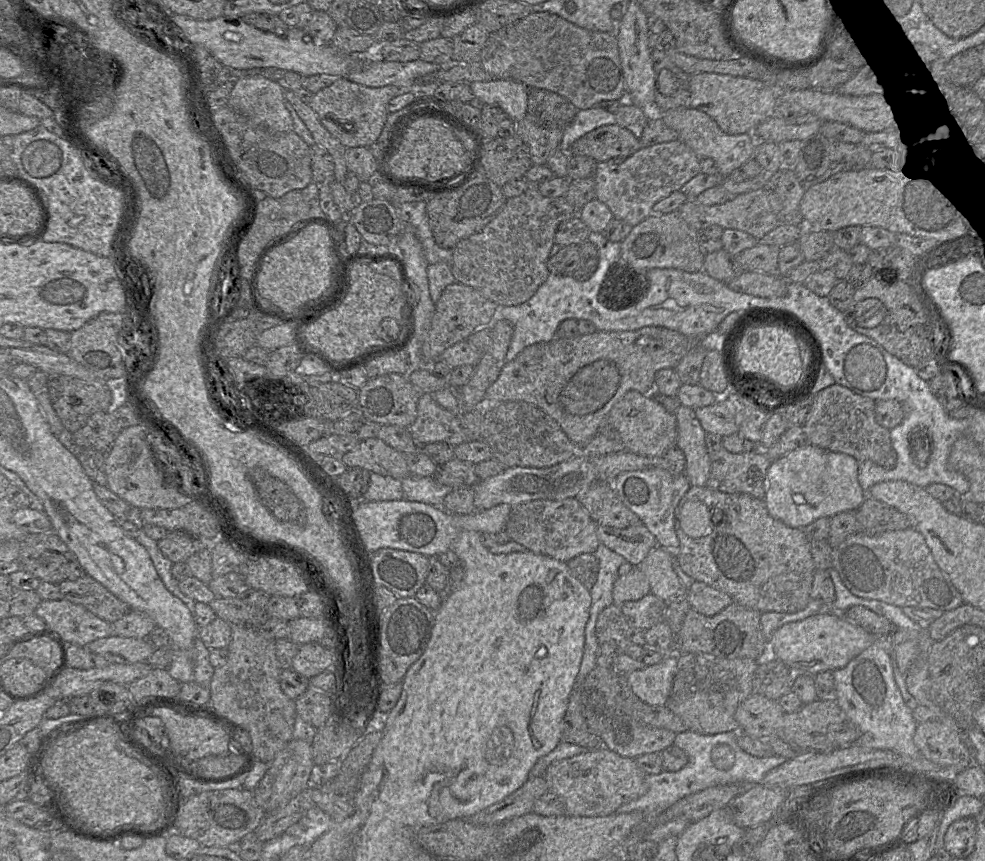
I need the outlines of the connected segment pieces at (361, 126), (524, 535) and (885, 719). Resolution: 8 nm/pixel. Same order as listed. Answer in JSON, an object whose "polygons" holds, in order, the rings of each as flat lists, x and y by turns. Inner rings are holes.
{"polygons":[[[337,78,331,85,312,95,308,104,318,115,322,125,331,135,337,138,346,148,369,147,383,132,387,122,387,105,395,96,413,92,412,87,386,85,368,87,348,80],[350,122,354,131,345,131,342,125]],[[574,497,563,500,533,500,512,506,505,530,512,541,523,545,528,551,568,562,575,556,594,553,600,544,597,537,598,524,590,517,583,505]],[[876,639,845,667,833,671,836,703,859,728,860,737,855,744,890,750,900,757,918,758,922,754,913,741,918,723,912,709,903,700,894,679,893,668,892,652,881,639]]]}

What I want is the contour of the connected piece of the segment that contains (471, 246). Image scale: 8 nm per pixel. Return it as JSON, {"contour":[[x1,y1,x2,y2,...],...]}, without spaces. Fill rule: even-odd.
{"contour":[[530,186,519,196,508,198,503,208,482,231,461,240,453,248,450,266,455,282,478,290,498,306,515,306,528,301,550,274,548,259,559,225,578,216,579,211,565,197,543,196,536,186]]}

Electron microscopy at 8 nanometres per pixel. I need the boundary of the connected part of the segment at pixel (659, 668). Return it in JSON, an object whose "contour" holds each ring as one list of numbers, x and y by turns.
{"contour":[[669,653,659,663,626,675,633,693,641,701,649,705,666,706,677,669,677,656,677,653]]}

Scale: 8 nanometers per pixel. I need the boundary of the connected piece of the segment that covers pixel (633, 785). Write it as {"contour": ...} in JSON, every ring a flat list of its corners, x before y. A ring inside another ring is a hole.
{"contour":[[603,746,553,762,544,777,549,791,563,799,565,815,595,817,610,815,621,805,644,794,645,775,634,759,621,756]]}

